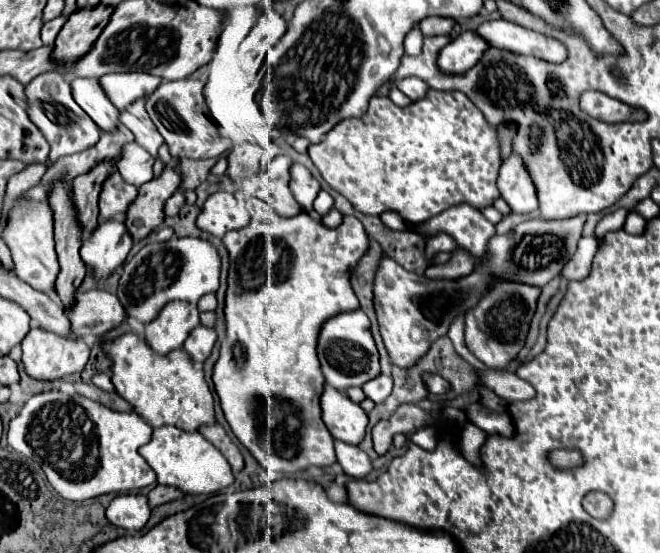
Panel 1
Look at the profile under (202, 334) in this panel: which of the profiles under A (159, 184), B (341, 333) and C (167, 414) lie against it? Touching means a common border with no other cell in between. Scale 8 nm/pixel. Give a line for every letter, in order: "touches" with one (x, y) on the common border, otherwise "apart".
A: apart
B: apart
C: touches (191, 358)

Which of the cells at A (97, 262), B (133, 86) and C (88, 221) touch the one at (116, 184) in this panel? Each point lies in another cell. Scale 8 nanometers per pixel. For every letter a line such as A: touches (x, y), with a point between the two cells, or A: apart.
A: touches (110, 219)
B: apart
C: touches (99, 195)

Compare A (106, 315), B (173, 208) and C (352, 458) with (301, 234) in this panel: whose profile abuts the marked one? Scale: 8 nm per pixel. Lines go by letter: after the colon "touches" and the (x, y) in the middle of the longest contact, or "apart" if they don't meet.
A: apart
B: apart
C: touches (334, 451)

